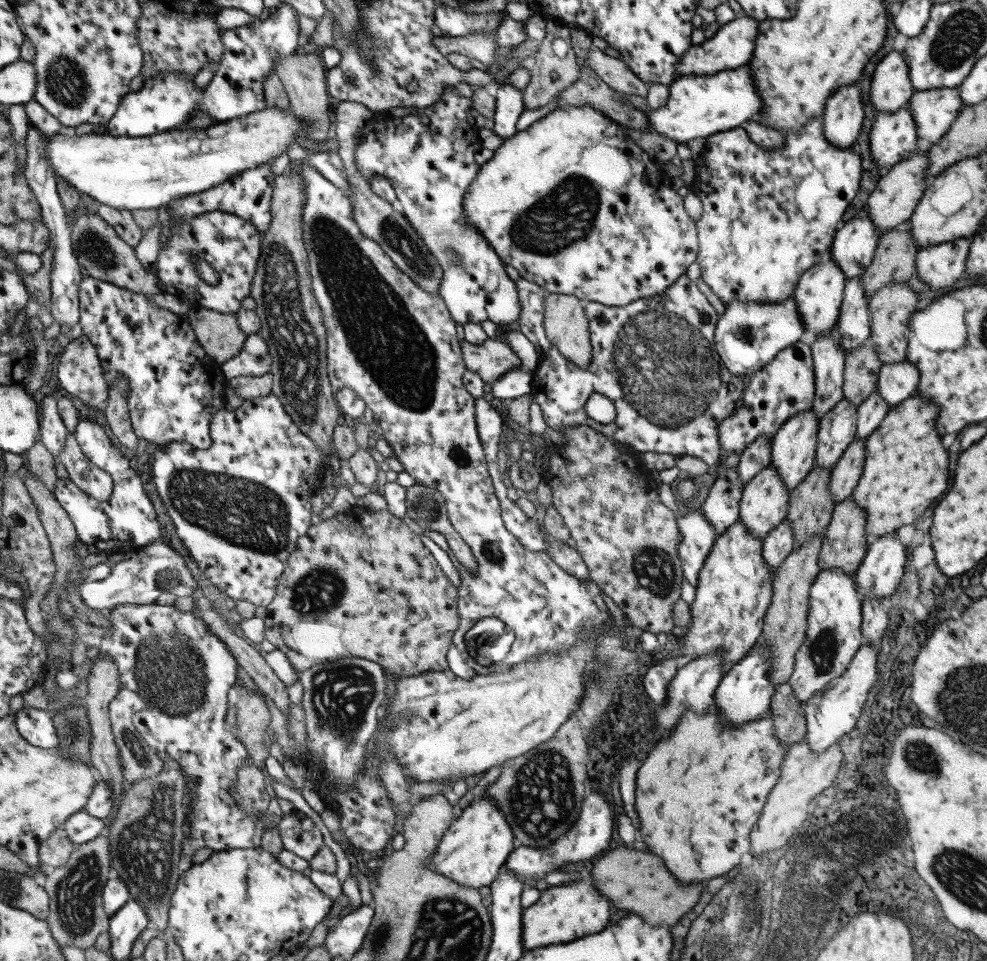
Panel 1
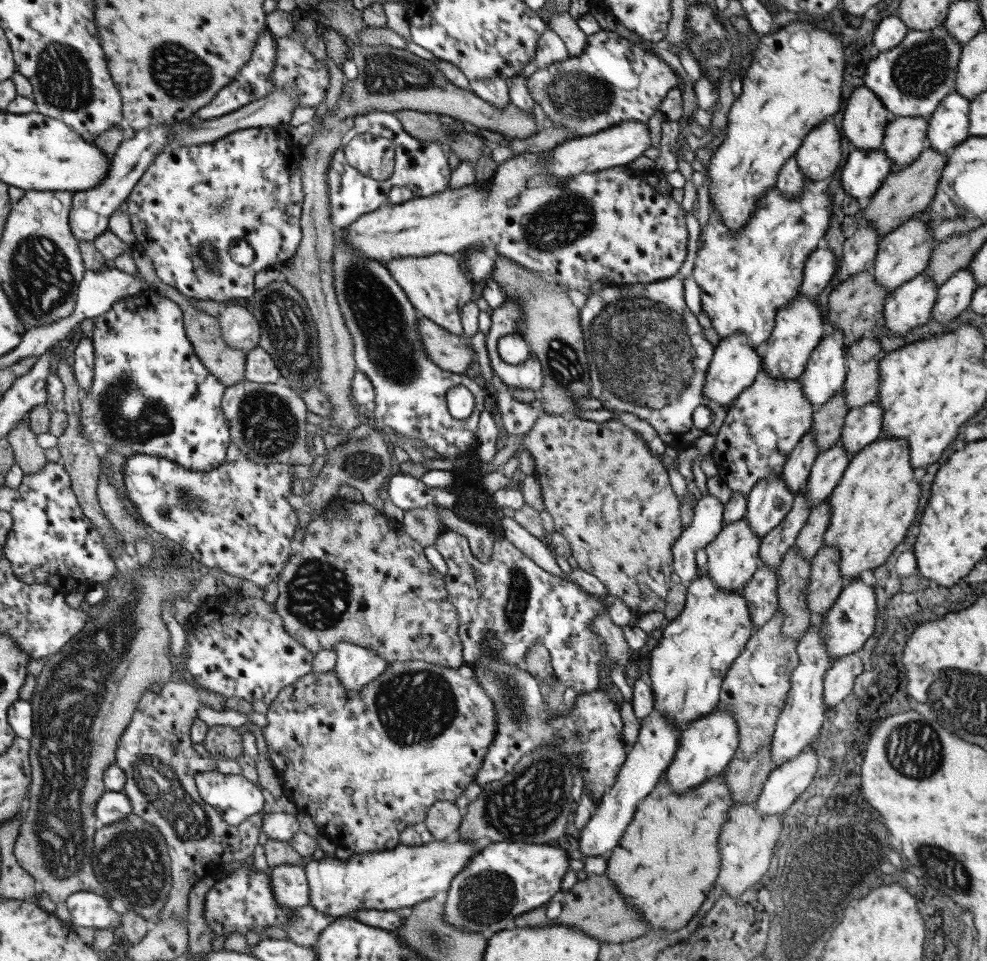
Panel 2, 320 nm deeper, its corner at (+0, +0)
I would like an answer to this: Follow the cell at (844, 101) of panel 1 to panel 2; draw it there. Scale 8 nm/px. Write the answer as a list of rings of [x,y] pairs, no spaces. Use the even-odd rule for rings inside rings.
[[[827,121],[807,132],[794,155],[800,173],[813,181],[832,175],[841,160],[841,138]]]

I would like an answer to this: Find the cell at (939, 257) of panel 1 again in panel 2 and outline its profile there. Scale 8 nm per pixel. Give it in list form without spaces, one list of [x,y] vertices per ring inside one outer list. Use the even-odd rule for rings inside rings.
[[[923,270],[921,274],[890,291],[883,301],[883,326],[888,328],[891,334],[904,336],[917,325],[925,324],[930,319],[930,310],[936,299],[936,288],[936,284],[930,279],[930,274]]]

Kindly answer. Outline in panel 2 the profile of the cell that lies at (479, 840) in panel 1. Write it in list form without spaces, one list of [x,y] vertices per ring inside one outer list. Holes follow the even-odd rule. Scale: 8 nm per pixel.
[[[455,836],[448,840],[421,844],[417,847],[407,847],[398,843],[393,849],[373,853],[353,853],[348,859],[337,859],[335,856],[317,856],[306,859],[305,874],[308,884],[308,905],[317,912],[332,916],[351,917],[356,910],[395,910],[406,908],[432,898],[437,892],[446,891],[450,880],[469,862],[471,855],[481,852],[473,845],[473,840],[460,840]]]

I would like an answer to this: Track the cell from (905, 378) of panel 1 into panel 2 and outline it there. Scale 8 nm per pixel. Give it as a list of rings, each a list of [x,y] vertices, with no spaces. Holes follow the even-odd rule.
[[[876,400],[857,408],[851,408],[844,416],[844,423],[838,438],[846,454],[855,455],[865,445],[879,438],[883,411]]]

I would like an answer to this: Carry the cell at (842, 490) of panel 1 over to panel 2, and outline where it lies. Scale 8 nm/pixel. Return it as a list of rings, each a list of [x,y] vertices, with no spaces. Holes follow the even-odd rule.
[[[826,498],[811,508],[802,529],[797,533],[792,546],[801,557],[807,558],[807,561],[810,561],[822,547],[822,536],[827,528],[829,517],[830,506]]]

